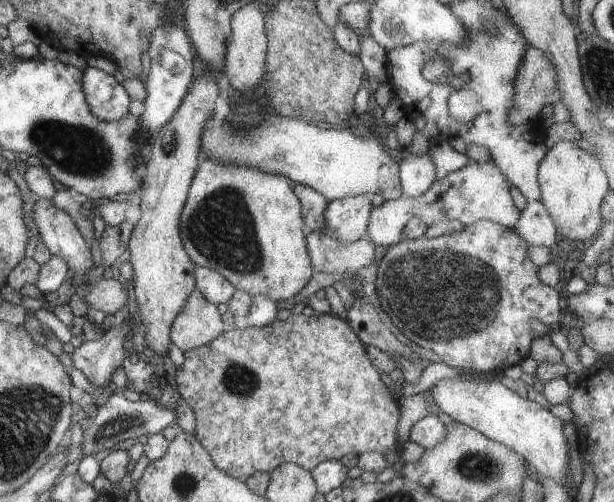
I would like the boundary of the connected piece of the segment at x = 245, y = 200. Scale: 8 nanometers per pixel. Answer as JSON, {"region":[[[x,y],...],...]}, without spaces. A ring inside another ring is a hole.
{"region":[[[202,156],[180,213],[178,229],[184,251],[196,267],[214,269],[214,272],[226,277],[235,290],[240,289],[252,297],[264,295],[280,303],[298,295],[316,272],[310,260],[303,225],[300,199],[293,194],[293,185],[284,175],[272,175],[252,167],[226,165]]]}

